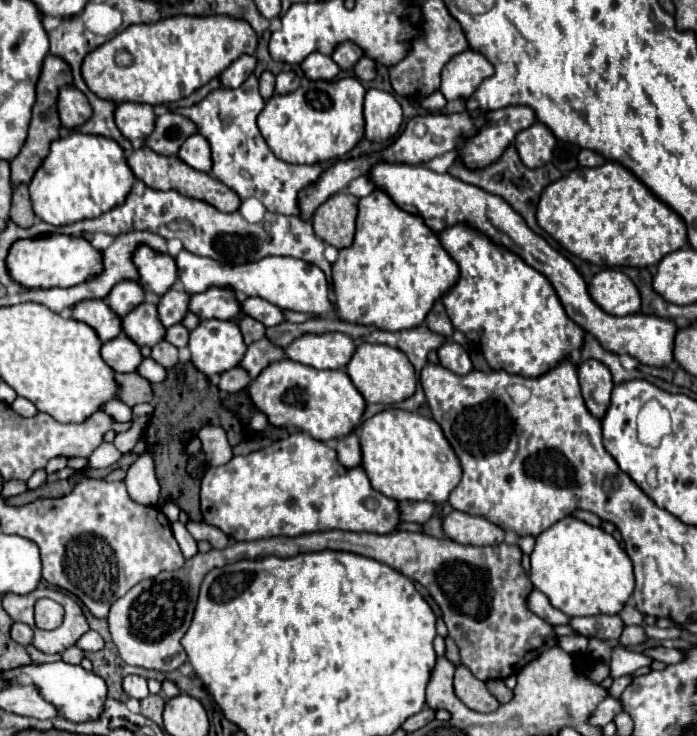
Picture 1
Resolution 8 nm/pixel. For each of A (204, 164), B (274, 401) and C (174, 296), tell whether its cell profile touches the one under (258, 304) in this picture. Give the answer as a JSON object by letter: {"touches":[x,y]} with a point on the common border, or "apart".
{"A":"apart","B":"apart","C":"apart"}

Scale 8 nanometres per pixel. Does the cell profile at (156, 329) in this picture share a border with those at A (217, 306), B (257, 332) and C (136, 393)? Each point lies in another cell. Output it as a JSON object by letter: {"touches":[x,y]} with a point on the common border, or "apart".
{"A":"apart","B":"apart","C":"apart"}

